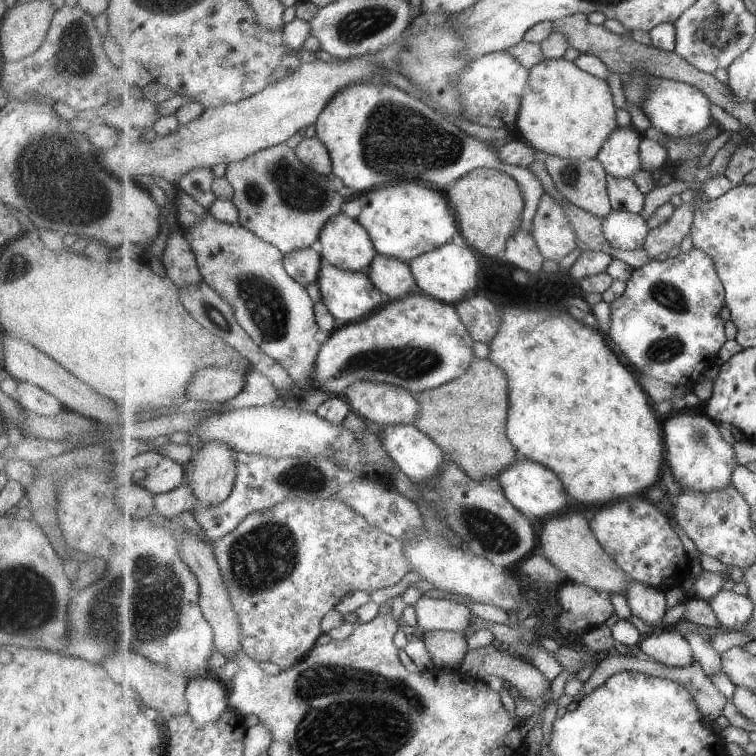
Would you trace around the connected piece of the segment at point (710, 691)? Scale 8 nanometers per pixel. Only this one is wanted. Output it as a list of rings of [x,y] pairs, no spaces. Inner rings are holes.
[[[697,660],[695,664],[685,667],[668,667],[665,679],[687,686],[687,689],[692,691],[693,698],[697,700],[703,716],[714,720],[723,714],[729,699],[715,686],[713,680],[701,671]]]

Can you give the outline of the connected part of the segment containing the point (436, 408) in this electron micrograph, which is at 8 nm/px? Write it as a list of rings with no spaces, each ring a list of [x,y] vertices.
[[[475,358],[463,376],[416,395],[423,412],[413,425],[428,434],[443,448],[447,459],[460,465],[477,482],[500,475],[519,459],[507,432],[511,408],[507,378],[508,374],[496,362]]]

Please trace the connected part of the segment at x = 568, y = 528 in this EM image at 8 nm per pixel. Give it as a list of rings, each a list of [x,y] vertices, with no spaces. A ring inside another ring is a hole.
[[[564,514],[553,516],[543,522],[539,536],[539,554],[547,557],[559,570],[565,573],[568,580],[608,593],[625,595],[627,586],[632,579],[610,555],[605,547],[597,540],[589,520],[585,520],[581,514]]]

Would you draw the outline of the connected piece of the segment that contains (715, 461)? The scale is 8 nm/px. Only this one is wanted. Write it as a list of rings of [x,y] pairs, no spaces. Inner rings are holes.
[[[689,410],[672,412],[665,419],[666,456],[675,481],[687,490],[697,492],[719,492],[731,483],[731,474],[735,470],[735,450],[732,443],[725,440],[719,432],[719,424],[706,413],[696,413]]]

